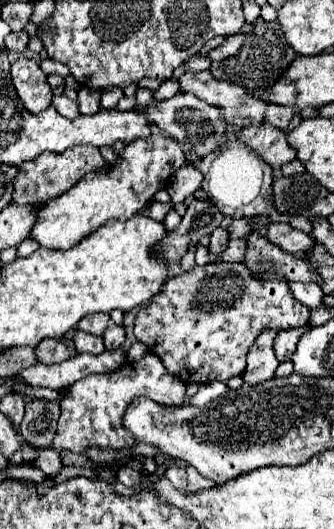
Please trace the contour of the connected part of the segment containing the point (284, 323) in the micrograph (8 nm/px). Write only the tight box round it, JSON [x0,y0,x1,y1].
[134,263,310,383]

